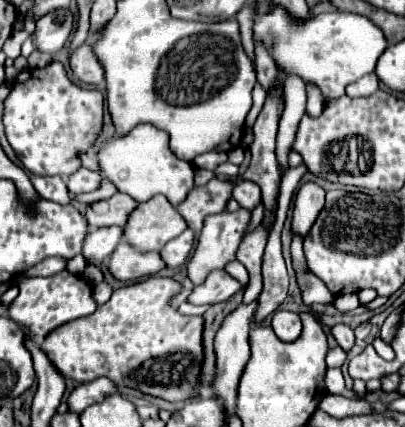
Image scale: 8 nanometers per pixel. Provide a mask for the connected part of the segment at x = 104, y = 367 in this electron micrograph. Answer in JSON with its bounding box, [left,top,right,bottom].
[42,276,204,402]

